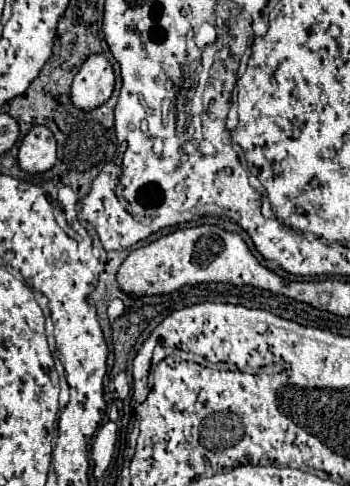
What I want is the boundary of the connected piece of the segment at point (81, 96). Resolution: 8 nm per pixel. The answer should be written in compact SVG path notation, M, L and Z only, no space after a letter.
M91 54L71 84L71 100L81 110L93 110L109 100L115 86L115 74L105 54Z

